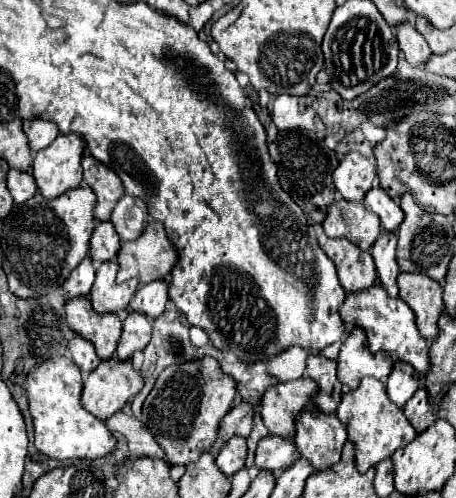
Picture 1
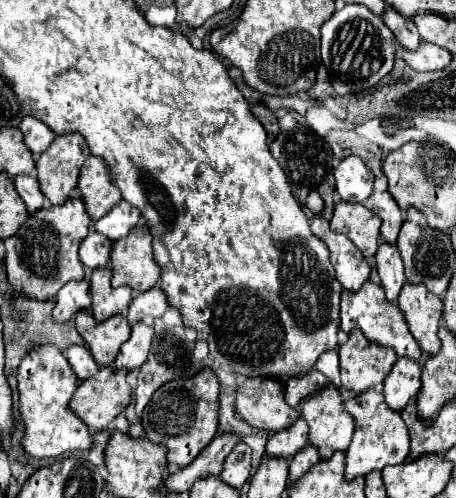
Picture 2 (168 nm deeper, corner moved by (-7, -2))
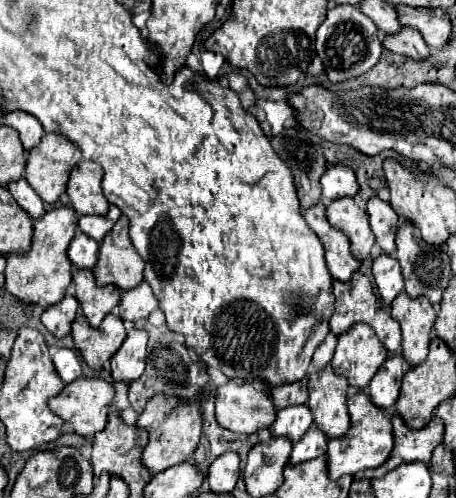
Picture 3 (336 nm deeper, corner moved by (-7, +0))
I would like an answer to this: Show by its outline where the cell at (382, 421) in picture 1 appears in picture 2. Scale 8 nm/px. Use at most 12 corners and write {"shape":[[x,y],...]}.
{"shape":[[382,392],[356,394],[346,480],[400,464],[410,452],[400,412]]}

